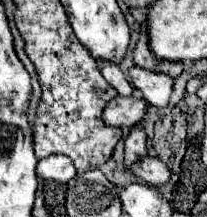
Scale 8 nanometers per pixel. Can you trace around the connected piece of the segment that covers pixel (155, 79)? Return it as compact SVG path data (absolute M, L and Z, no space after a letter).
M133 66L129 70L129 76L131 76L131 84L137 90L141 90L143 98L151 106L157 106L157 108L167 106L175 78L171 78L167 74L159 74L159 72L149 72L139 66Z

